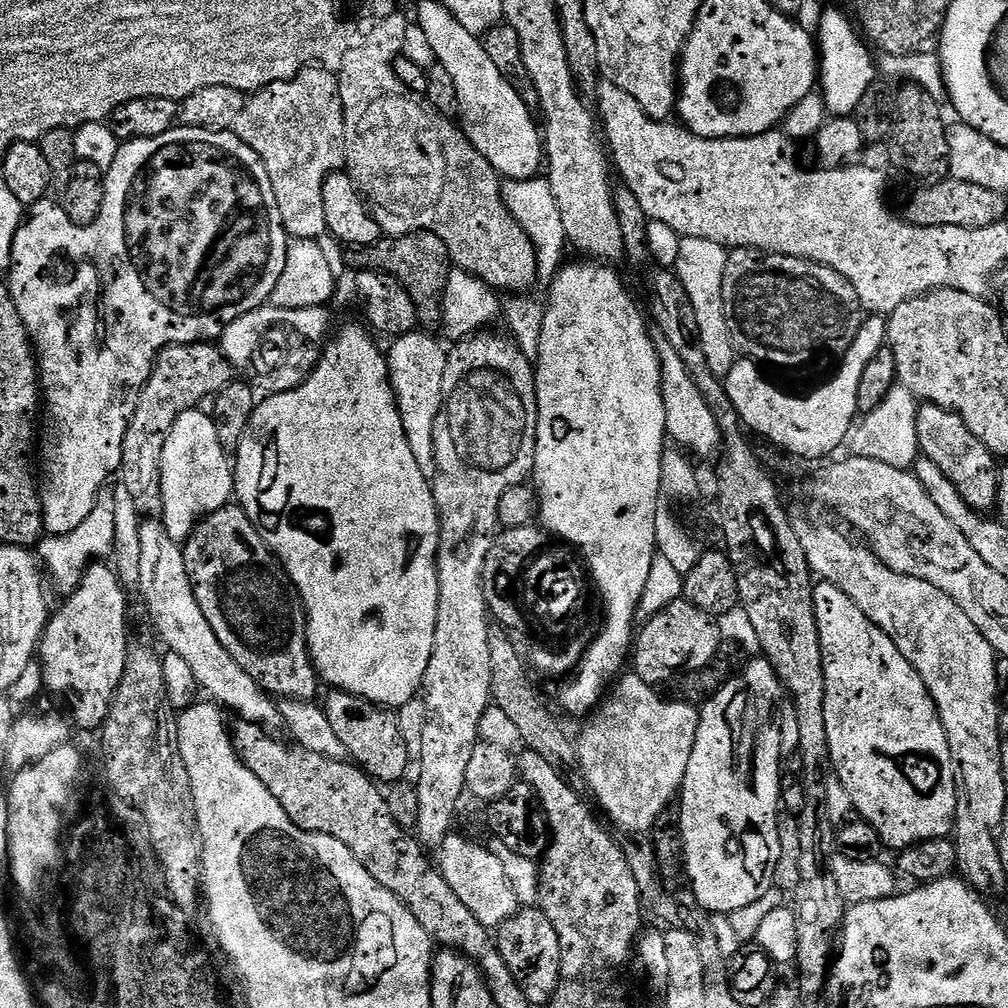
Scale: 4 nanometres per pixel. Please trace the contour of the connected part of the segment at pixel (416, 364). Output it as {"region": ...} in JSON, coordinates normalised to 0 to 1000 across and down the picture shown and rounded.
{"region":[[[421,327],[394,333],[388,338],[389,346],[383,349],[385,374],[393,392],[393,402],[400,426],[403,427],[404,438],[407,438],[407,446],[419,470],[426,474],[432,473],[435,466],[432,435],[440,407],[440,376],[444,358],[441,346],[437,346],[436,339],[429,333],[432,332]]]}

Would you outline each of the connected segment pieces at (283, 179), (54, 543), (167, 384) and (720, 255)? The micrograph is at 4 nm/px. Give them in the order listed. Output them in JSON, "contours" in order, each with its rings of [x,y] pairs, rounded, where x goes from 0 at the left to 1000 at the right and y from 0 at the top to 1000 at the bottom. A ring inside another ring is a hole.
{"contours":[[[[311,65],[301,67],[290,79],[264,84],[243,102],[242,112],[236,117],[232,130],[235,137],[244,141],[244,145],[248,145],[248,149],[252,149],[264,165],[264,173],[268,173],[267,185],[272,187],[272,196],[276,196],[276,212],[280,212],[287,235],[291,238],[317,238],[325,230],[320,200],[323,179],[338,170],[345,157],[341,102],[337,96],[334,72],[321,65]]],[[[101,483],[97,486],[97,494],[93,494],[93,506],[89,506],[89,511],[76,524],[69,526],[69,530],[45,531],[41,535],[38,541],[39,559],[51,574],[52,571],[56,574],[57,581],[63,586],[63,589],[69,589],[78,581],[92,560],[112,551],[115,542],[113,534],[114,501],[115,484]]],[[[210,339],[171,341],[155,354],[155,362],[139,386],[133,415],[129,415],[129,423],[125,427],[121,442],[123,453],[117,469],[118,475],[123,475],[120,476],[121,482],[129,486],[129,494],[133,494],[133,502],[140,513],[158,513],[162,509],[161,446],[165,446],[165,435],[173,419],[181,411],[197,406],[202,396],[213,394],[225,381],[231,380],[230,369],[232,362]]],[[[678,235],[673,244],[673,260],[669,263],[671,274],[681,284],[688,313],[692,314],[692,327],[696,335],[696,347],[702,356],[704,367],[715,375],[721,375],[730,362],[732,346],[726,335],[726,322],[722,320],[722,304],[718,296],[718,277],[723,247],[700,236]]]]}

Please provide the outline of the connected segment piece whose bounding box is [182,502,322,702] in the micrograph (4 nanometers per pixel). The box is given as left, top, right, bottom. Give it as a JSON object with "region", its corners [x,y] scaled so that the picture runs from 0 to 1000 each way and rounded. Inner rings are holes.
{"region":[[[234,498],[212,506],[195,520],[181,543],[192,593],[196,593],[196,601],[200,601],[204,617],[208,617],[208,625],[216,629],[216,637],[228,645],[228,653],[232,653],[232,657],[236,657],[236,661],[240,661],[240,665],[244,665],[244,669],[248,669],[248,673],[252,673],[267,690],[313,695],[319,676],[306,644],[306,610],[302,598],[286,567],[264,542],[252,518],[248,518],[244,506]]]}

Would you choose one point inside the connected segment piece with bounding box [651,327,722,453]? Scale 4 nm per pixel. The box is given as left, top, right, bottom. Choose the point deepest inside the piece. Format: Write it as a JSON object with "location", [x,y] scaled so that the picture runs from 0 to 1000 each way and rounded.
{"location":[685,420]}

